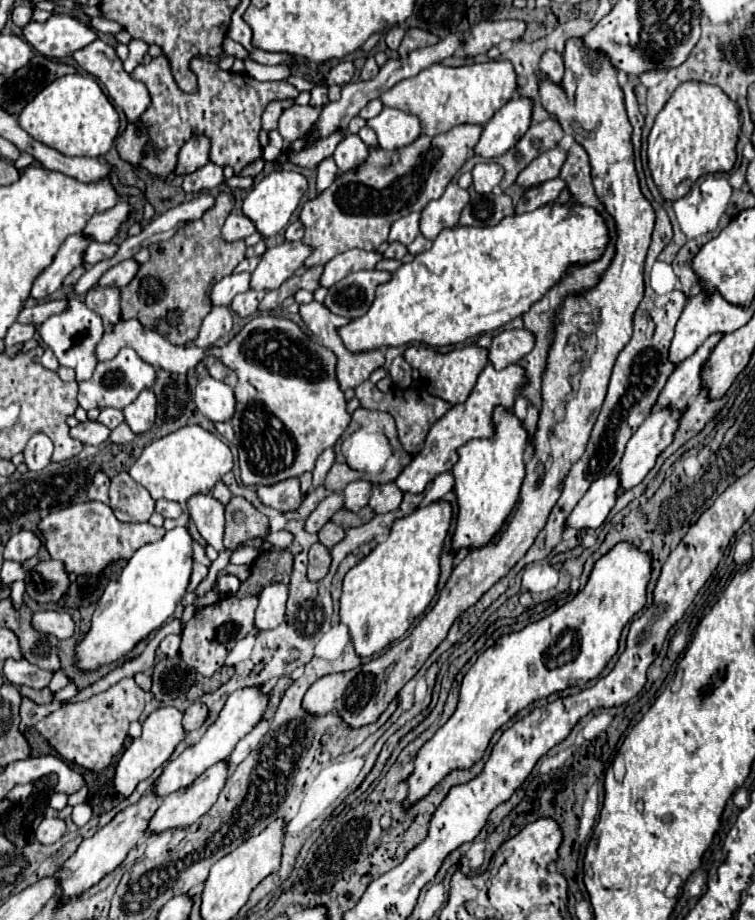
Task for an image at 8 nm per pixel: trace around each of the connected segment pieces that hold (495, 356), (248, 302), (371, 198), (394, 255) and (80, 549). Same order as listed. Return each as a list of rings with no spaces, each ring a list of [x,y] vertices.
[[[507,329],[493,337],[493,345],[489,347],[491,365],[495,369],[505,369],[525,357],[533,345],[535,337],[527,329]]]
[[[251,289],[251,291],[247,291],[247,293],[241,293],[241,295],[237,295],[233,301],[231,301],[231,309],[237,313],[237,315],[241,315],[241,317],[249,317],[249,315],[253,315],[255,311],[257,311],[257,305],[259,305],[259,301],[265,297],[265,291],[255,291],[255,289]]]
[[[463,123],[437,137],[421,135],[405,149],[369,149],[369,161],[361,169],[353,173],[341,173],[337,181],[325,189],[325,193],[303,205],[299,215],[301,223],[305,225],[303,241],[315,247],[305,265],[325,265],[335,255],[353,247],[369,251],[379,249],[379,245],[387,241],[393,221],[413,211],[423,211],[429,201],[443,195],[449,181],[455,177],[455,173],[459,173],[467,157],[473,153],[481,133],[483,125]]]
[[[397,241],[391,243],[389,249],[383,253],[385,259],[403,259],[405,255],[407,255],[407,247],[403,243],[397,243]]]
[[[99,501],[77,503],[67,509],[51,509],[49,515],[39,521],[39,529],[51,557],[63,561],[67,573],[77,573],[77,575],[99,573],[111,561],[129,559],[141,545],[159,541],[165,535],[163,527],[155,527],[151,523],[119,521],[113,509]]]

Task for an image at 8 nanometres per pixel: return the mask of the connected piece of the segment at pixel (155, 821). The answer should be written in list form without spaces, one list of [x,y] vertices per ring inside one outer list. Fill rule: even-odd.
[[[221,761],[221,763],[213,765],[213,767],[209,767],[203,775],[199,775],[193,785],[189,785],[189,787],[185,787],[185,789],[179,789],[179,791],[175,791],[175,793],[171,793],[169,797],[165,797],[165,799],[161,801],[159,809],[155,811],[155,815],[153,815],[151,821],[149,821],[149,833],[159,835],[159,833],[163,833],[163,831],[167,831],[167,829],[177,829],[177,827],[189,827],[189,825],[193,825],[193,823],[195,823],[199,817],[203,817],[203,815],[211,809],[211,805],[217,801],[217,795],[219,795],[219,791],[221,791],[221,785],[225,785],[227,775],[229,775],[229,767],[225,765],[225,761]]]

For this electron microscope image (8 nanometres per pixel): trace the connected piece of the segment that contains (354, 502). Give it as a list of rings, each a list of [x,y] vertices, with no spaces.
[[[353,481],[349,483],[345,489],[343,489],[343,497],[345,497],[345,509],[349,511],[359,511],[361,507],[365,507],[369,503],[369,497],[371,497],[371,489],[373,489],[373,483],[371,481]]]

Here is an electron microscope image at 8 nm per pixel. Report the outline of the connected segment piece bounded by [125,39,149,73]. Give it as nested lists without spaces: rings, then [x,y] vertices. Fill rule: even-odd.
[[[135,39],[129,43],[129,57],[125,59],[125,71],[127,73],[131,73],[143,61],[143,55],[147,53],[147,47],[149,47],[147,43],[135,41]]]

